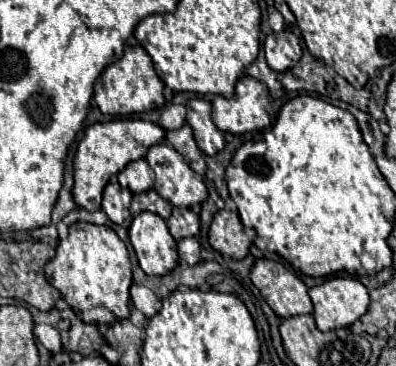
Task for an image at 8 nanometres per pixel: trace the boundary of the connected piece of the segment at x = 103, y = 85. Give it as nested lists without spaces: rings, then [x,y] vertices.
[[[127,46],[123,58],[109,64],[103,74],[95,82],[95,102],[103,114],[125,116],[147,110],[161,110],[165,106],[163,96],[163,80],[157,76],[151,56],[143,50],[143,46]]]

